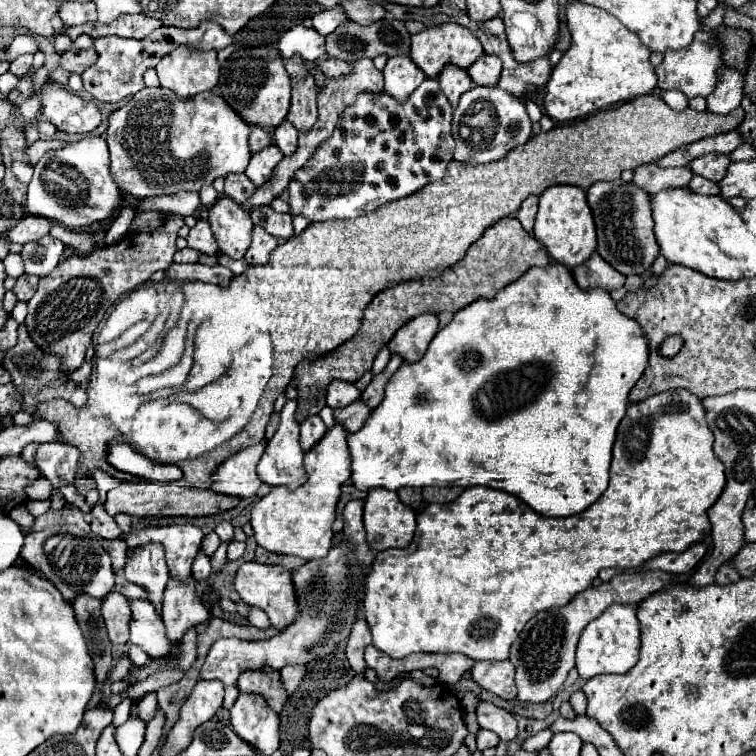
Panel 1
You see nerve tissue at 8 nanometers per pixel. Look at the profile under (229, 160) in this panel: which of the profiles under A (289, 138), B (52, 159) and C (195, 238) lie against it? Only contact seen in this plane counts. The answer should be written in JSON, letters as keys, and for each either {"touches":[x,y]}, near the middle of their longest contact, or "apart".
{"A":"apart","B":{"touches":[110,168]},"C":"apart"}

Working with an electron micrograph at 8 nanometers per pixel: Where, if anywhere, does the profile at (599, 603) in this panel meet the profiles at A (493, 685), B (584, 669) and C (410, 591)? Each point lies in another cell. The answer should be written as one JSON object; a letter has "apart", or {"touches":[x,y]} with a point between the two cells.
{"A":{"touches":[513,677]},"B":{"touches":[594,619]},"C":{"touches":[543,611]}}

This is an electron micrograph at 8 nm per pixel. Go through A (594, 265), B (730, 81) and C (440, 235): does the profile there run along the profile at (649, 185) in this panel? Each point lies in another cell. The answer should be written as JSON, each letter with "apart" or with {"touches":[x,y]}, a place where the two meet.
{"A":"apart","B":"apart","C":{"touches":[642,164]}}

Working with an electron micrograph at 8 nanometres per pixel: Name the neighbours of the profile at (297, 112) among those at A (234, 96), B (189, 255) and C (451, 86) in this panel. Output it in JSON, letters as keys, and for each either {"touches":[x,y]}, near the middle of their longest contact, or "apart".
{"A":{"touches":[290,88]},"B":"apart","C":"apart"}

